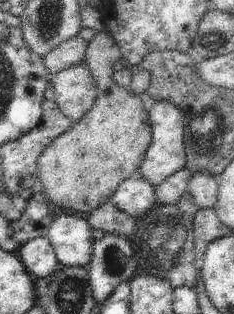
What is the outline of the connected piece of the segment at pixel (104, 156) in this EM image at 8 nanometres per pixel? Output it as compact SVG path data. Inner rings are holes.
M102 31L98 32L88 43L84 64L91 71L95 82L97 101L89 109L89 113L83 115L83 119L79 123L74 123L67 133L57 137L41 153L39 163L37 163L39 165L38 175L41 177L41 183L49 197L49 203L57 205L59 209L73 209L75 213L82 216L88 216L101 205L105 205L125 179L137 174L152 139L149 112L143 107L141 97L137 93L133 93L130 88L117 85L113 79L117 67L123 64L120 47L109 33Z

